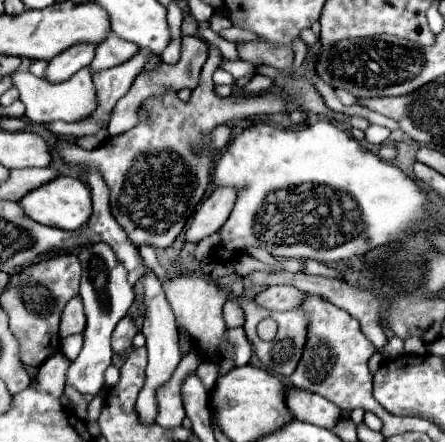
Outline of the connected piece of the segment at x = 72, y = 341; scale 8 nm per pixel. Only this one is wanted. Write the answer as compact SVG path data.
M72 334L72 336L68 336L68 338L62 340L62 352L70 360L74 360L80 354L80 350L82 350L82 342L84 342L84 336L82 334Z

